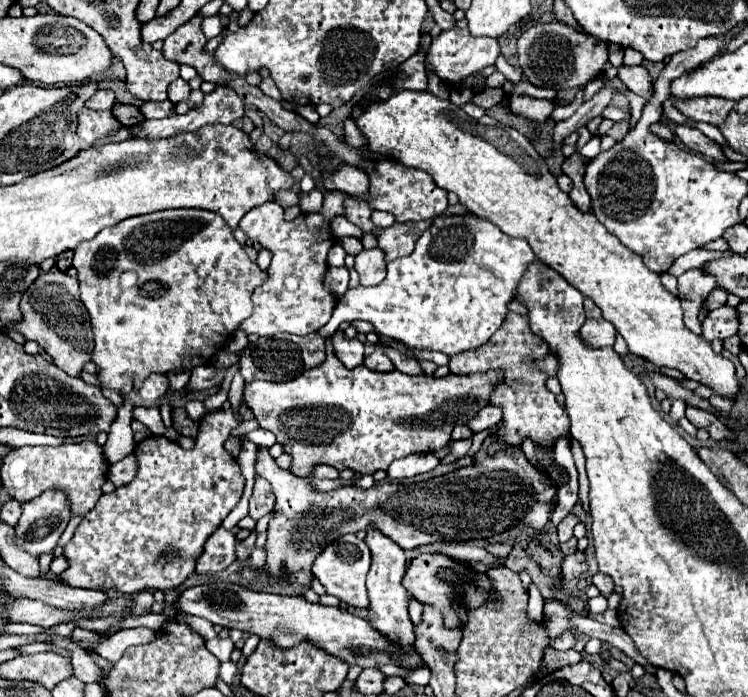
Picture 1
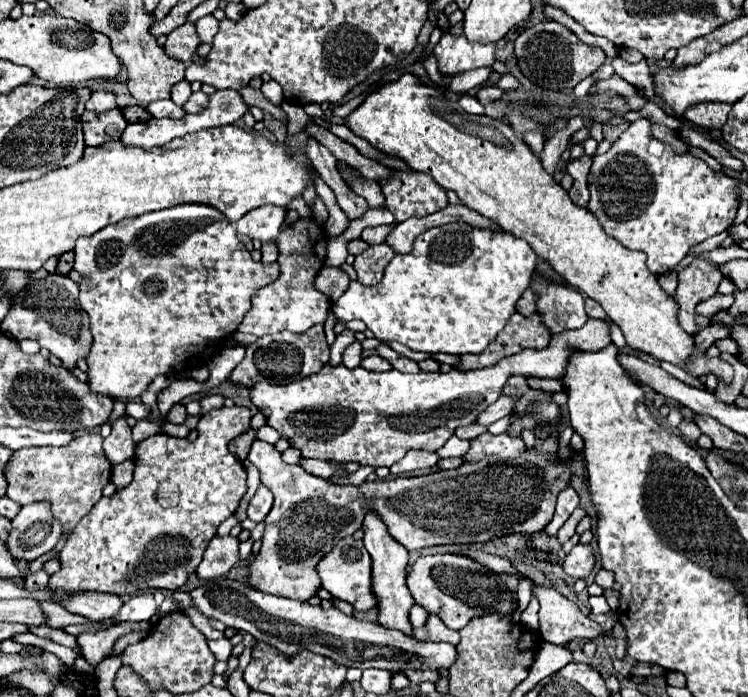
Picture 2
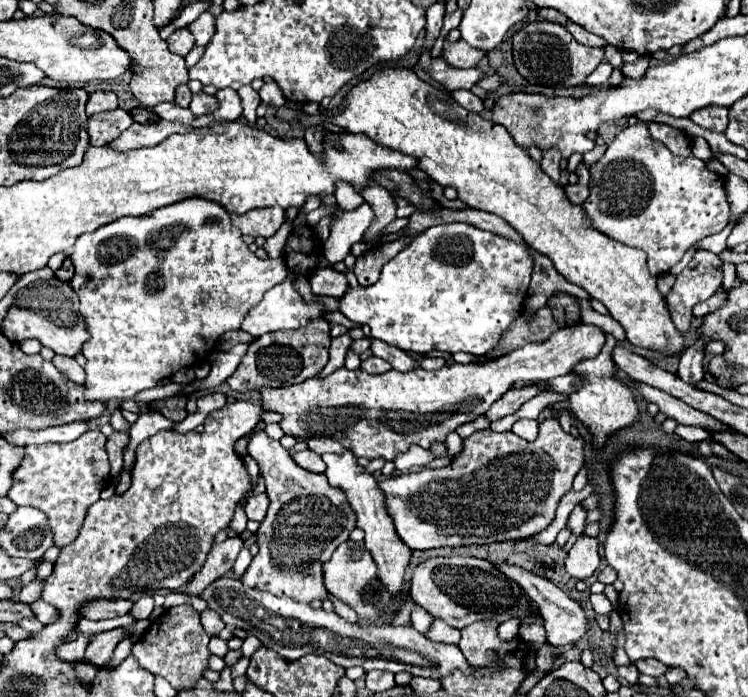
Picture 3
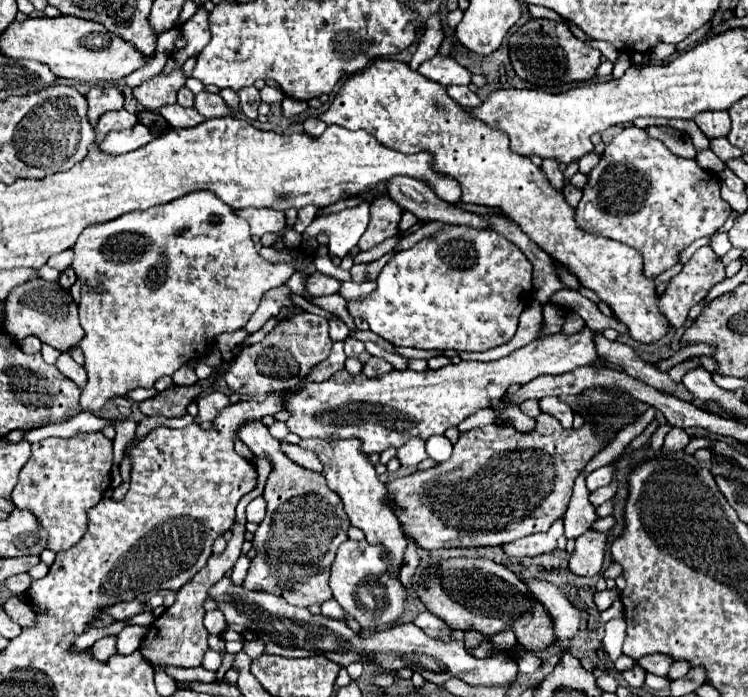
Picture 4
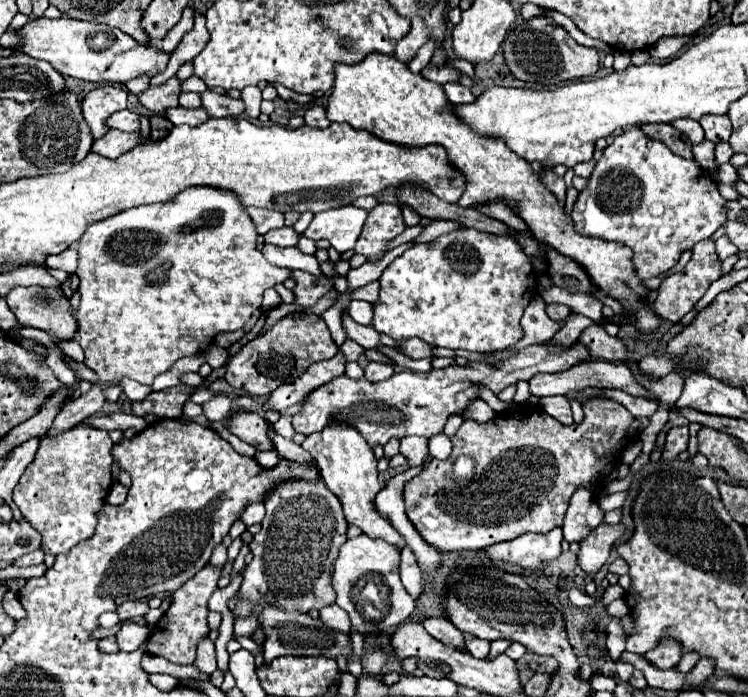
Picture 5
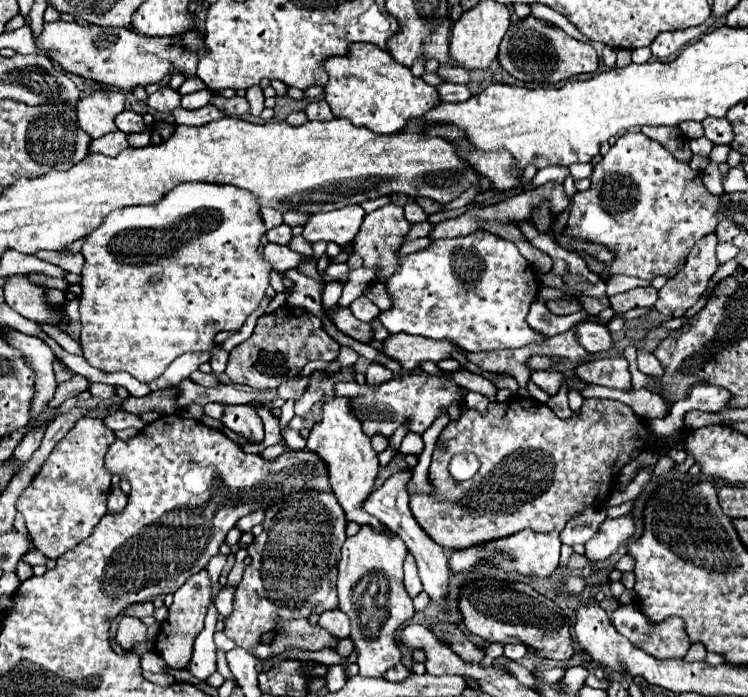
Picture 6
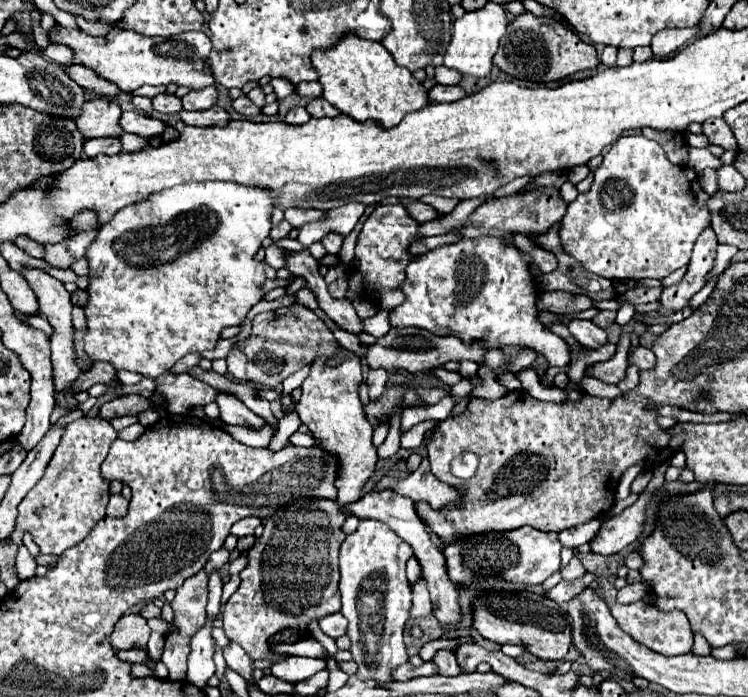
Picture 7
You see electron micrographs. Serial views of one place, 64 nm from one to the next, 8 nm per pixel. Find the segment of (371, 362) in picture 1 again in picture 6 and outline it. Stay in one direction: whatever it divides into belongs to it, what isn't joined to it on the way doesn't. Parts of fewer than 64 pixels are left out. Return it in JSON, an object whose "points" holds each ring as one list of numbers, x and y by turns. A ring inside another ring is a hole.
{"points":[[372,362,372,364,368,366,368,370,366,370,366,382,368,382,370,386,380,386,380,384,388,382,392,376,394,376,392,370,388,370,386,366,376,364,376,362]]}

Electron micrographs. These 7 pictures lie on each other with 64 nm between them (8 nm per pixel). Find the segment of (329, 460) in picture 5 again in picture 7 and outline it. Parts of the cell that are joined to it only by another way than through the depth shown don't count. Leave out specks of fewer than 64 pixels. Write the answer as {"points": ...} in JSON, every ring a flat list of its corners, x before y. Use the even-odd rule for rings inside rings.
{"points":[[350,352,350,356,338,366,326,366,328,358,316,358,312,362,310,376,302,384,302,398,296,404,300,420,310,428,312,436,316,438,318,446,332,452,340,464,340,476,336,478,338,488,338,506,352,504,360,500,362,488,372,478,378,462,376,448,372,446,372,426,368,424,362,402,358,398,358,384,362,380,360,370,360,356]]}

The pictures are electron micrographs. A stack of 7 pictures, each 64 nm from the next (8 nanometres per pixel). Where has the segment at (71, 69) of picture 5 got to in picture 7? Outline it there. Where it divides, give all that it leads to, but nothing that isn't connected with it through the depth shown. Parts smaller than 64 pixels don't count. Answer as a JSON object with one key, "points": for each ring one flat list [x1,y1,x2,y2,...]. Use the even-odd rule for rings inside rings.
{"points":[[54,26,48,30,48,40,52,44,64,44,74,52,72,64,82,64,94,70,100,78,116,84,122,92,134,92,144,84,168,86,176,82,178,86,188,88,206,88,212,86,214,78,204,64,210,54,212,42,204,32,184,32,180,36,144,36,132,30,112,28,106,36,90,36,80,28]]}

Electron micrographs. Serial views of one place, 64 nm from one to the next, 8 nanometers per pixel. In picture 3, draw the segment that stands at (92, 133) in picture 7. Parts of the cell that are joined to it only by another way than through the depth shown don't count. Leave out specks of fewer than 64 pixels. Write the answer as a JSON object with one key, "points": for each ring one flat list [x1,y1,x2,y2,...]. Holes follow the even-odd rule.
{"points":[[92,92,86,104,86,114,98,114,98,112,106,112,106,110,114,110,118,106,118,96,114,92]]}

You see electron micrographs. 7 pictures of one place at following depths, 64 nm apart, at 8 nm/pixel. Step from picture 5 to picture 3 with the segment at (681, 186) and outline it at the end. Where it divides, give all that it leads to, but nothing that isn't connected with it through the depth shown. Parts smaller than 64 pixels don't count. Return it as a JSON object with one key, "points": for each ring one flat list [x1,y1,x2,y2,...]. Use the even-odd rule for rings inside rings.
{"points":[[646,122,626,126,626,130,622,130,608,146,602,160,590,166,590,196,584,202,584,210,596,230,604,232,612,240,644,250,648,254,648,270,654,276,670,272,694,242,720,232,732,216,726,200,724,178,708,170,706,162,694,156,674,156,662,142,656,142,650,136]]}

